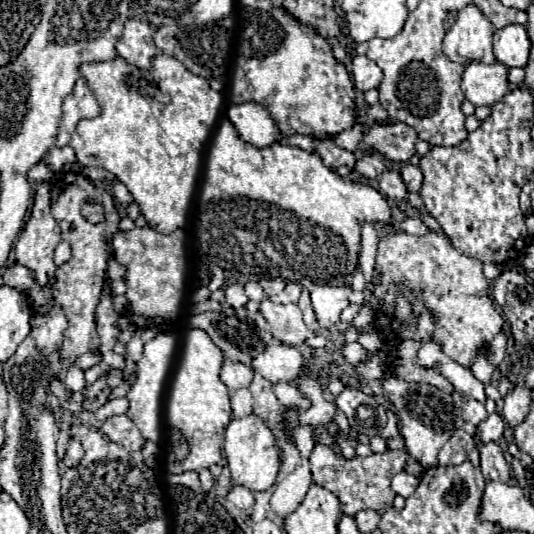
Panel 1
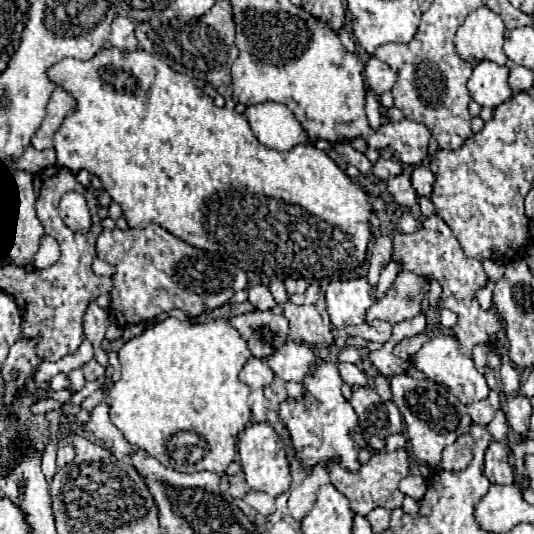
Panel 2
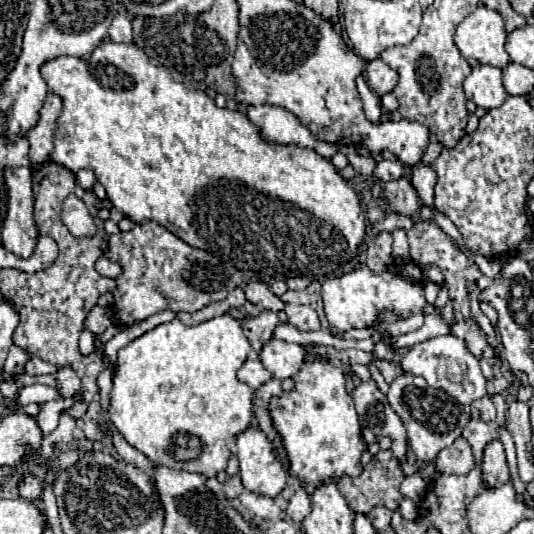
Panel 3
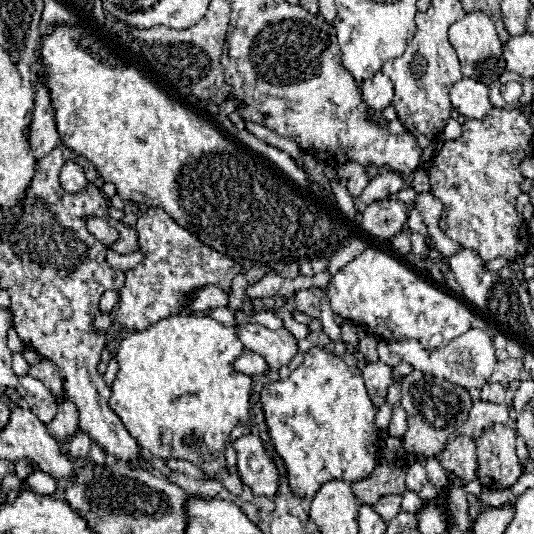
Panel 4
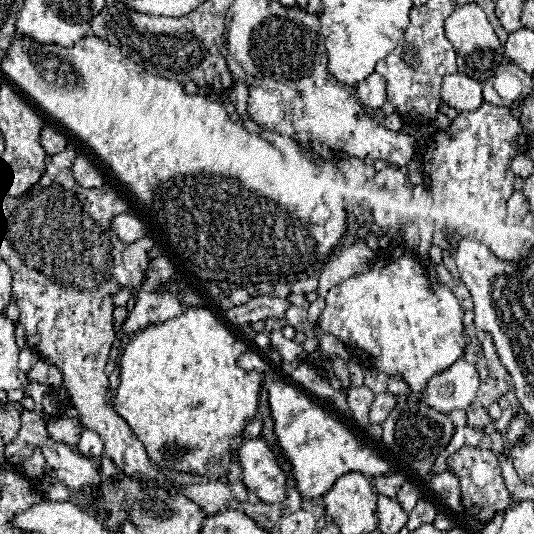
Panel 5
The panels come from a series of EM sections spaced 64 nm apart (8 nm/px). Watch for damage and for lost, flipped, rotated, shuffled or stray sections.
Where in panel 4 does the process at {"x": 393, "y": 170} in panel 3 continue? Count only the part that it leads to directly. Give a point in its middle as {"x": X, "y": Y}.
{"x": 380, "y": 187}

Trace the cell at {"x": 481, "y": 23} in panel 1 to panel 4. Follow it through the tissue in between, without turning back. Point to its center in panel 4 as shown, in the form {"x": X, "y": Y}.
{"x": 474, "y": 39}

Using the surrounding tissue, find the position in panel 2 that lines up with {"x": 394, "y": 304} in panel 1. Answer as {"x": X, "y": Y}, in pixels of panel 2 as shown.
{"x": 405, "y": 305}

